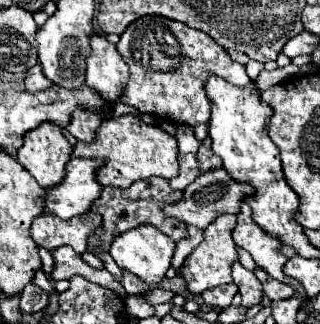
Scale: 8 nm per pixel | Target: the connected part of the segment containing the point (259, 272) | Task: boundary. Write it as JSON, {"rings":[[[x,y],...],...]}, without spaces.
{"rings":[[[256,268],[256,278],[262,282],[264,286],[264,294],[270,298],[270,300],[286,300],[286,298],[292,298],[294,296],[294,290],[288,286],[288,284],[282,284],[270,276],[266,276],[266,272],[262,268]]]}

